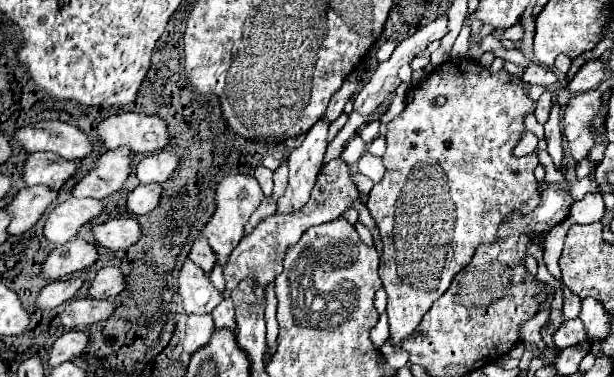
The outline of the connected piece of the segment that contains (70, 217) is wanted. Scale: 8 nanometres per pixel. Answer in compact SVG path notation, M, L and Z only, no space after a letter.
M72 196L54 208L54 212L50 214L50 218L44 226L44 236L54 244L64 244L64 242L76 238L78 230L84 224L92 222L102 212L106 212L104 200Z

